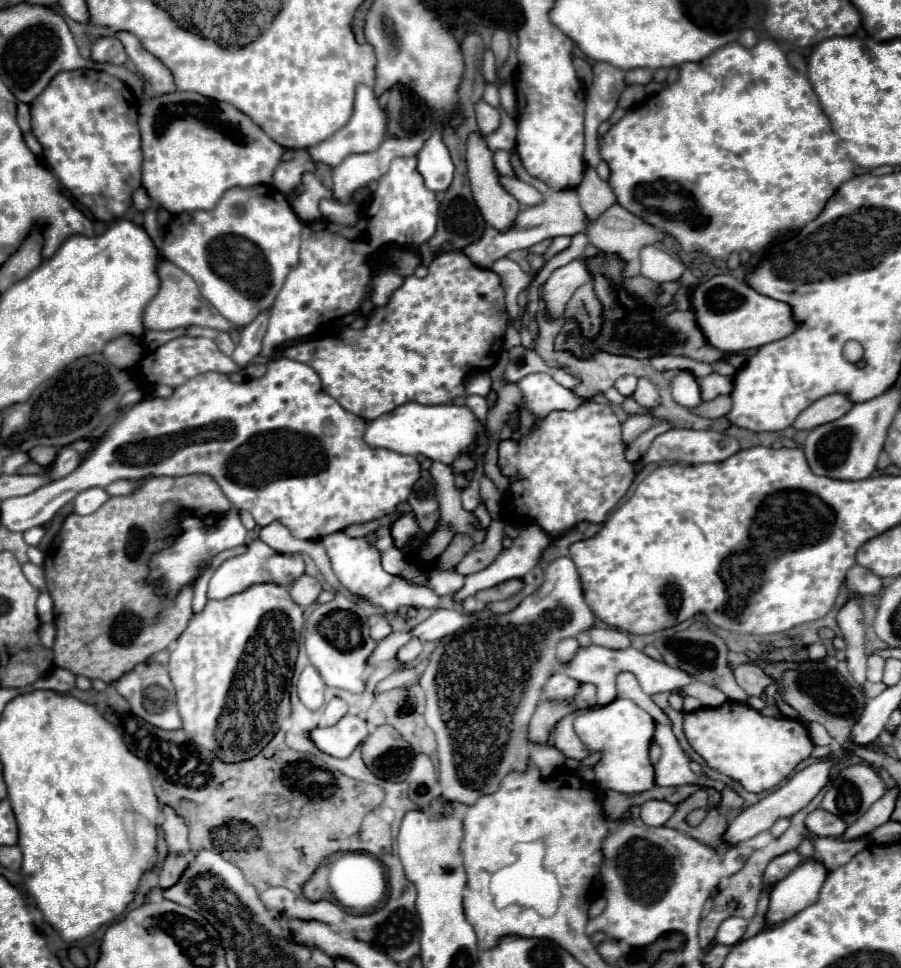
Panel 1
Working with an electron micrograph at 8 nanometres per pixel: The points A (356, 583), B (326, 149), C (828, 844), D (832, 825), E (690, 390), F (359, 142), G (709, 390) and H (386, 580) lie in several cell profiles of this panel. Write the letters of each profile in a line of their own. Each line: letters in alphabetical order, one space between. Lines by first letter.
A H
B F
C
D
E
G

